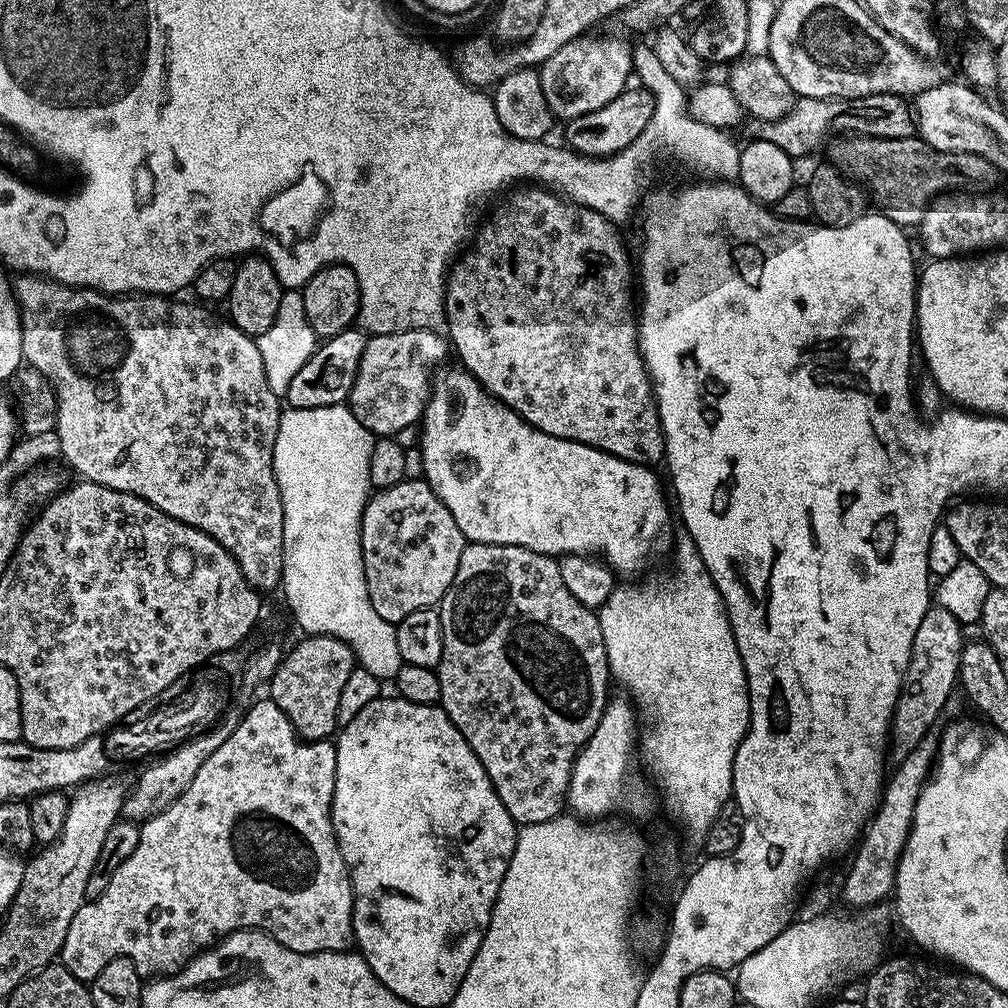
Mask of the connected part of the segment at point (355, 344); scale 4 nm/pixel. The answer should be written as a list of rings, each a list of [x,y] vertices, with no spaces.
[[[353,326],[342,330],[338,334],[327,337],[317,347],[314,354],[294,374],[288,387],[286,404],[288,408],[325,408],[347,401],[354,378],[358,374],[358,362],[362,358],[362,350],[366,348],[368,336],[359,327]]]

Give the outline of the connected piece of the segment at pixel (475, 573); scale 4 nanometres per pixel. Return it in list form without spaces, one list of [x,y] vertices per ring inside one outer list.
[[[471,542],[465,543],[462,550],[462,562],[458,562],[458,574],[454,574],[454,582],[450,582],[446,594],[440,600],[438,611],[442,618],[442,658],[438,669],[439,707],[443,708],[450,722],[458,726],[470,750],[474,750],[478,762],[482,762],[490,782],[496,787],[498,798],[502,798],[510,818],[515,820],[517,825],[541,824],[561,815],[566,808],[570,774],[576,756],[582,750],[584,743],[594,734],[610,699],[608,655],[602,638],[599,615],[593,609],[582,606],[582,602],[578,602],[578,598],[574,598],[574,594],[566,590],[566,582],[562,582],[562,570],[553,557],[543,556],[534,550],[526,550],[522,546]]]

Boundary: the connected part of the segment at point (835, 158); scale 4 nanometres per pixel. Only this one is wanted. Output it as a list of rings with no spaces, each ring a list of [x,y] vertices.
[[[915,135],[906,138],[840,138],[832,148],[831,163],[845,173],[849,180],[860,185],[870,197],[880,215],[890,218],[901,226],[919,225],[924,211],[932,201],[945,195],[949,190],[960,190],[963,184],[976,184],[977,189],[988,190],[998,179],[996,167],[978,154],[965,152],[939,152],[931,148],[924,140]]]

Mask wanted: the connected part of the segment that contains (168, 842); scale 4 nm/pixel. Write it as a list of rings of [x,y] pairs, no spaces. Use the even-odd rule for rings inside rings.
[[[270,698],[260,700],[240,721],[235,721],[230,738],[202,762],[198,774],[194,774],[194,782],[186,786],[186,790],[166,810],[162,810],[154,818],[140,824],[140,841],[134,849],[134,854],[114,870],[110,878],[110,886],[102,890],[96,900],[85,902],[78,914],[74,914],[74,922],[70,922],[70,930],[66,930],[66,942],[62,946],[58,960],[74,978],[91,982],[96,975],[116,956],[125,956],[134,962],[141,977],[159,978],[170,976],[180,971],[200,955],[206,948],[211,948],[218,940],[223,940],[231,932],[255,930],[273,936],[282,946],[295,952],[347,952],[353,947],[352,935],[352,907],[354,894],[352,893],[352,879],[348,873],[346,862],[342,858],[342,850],[336,841],[334,826],[332,825],[332,798],[334,796],[334,782],[336,781],[336,745],[331,739],[301,740],[294,730],[290,718],[278,710],[276,703]]]

